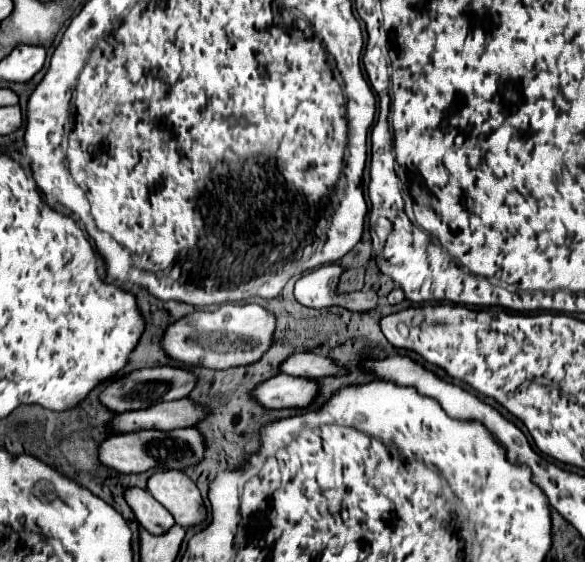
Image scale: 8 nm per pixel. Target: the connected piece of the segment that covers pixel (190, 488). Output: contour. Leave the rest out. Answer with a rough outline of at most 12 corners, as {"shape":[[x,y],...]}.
{"shape":[[179,470],[155,472],[147,490],[179,526],[205,518],[193,480]]}

